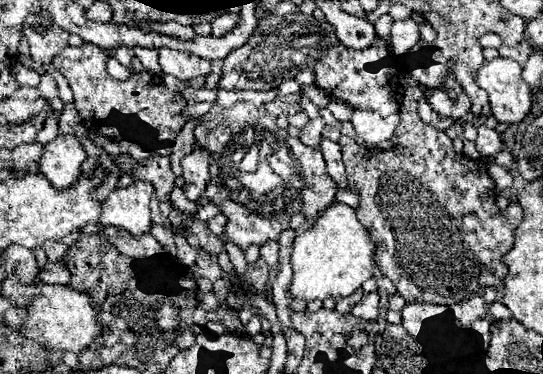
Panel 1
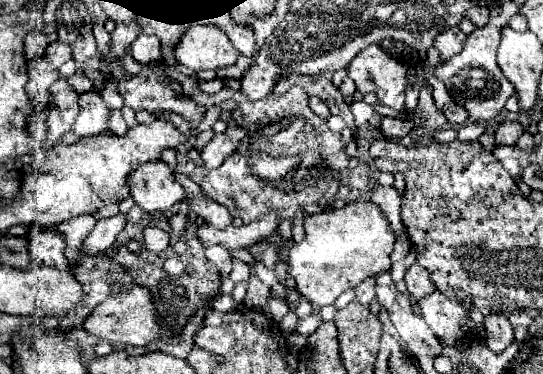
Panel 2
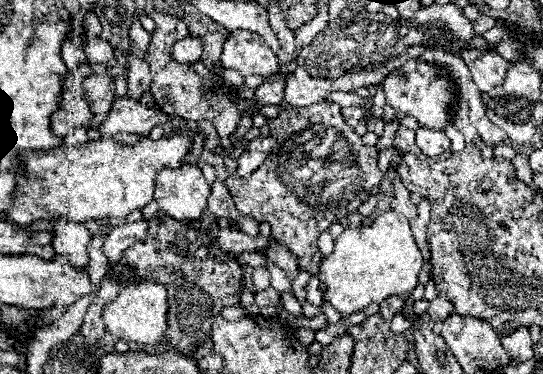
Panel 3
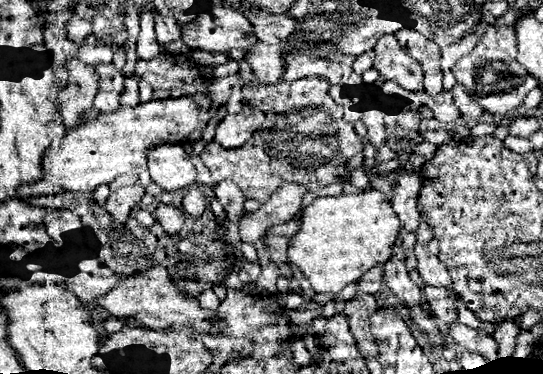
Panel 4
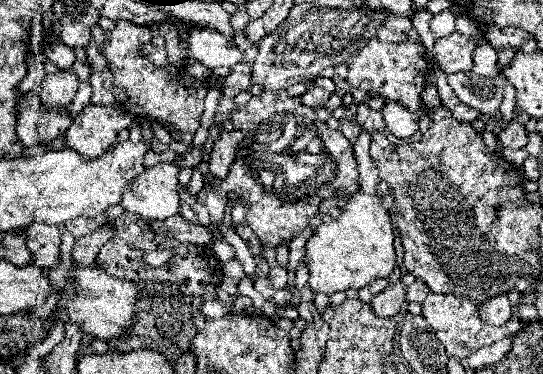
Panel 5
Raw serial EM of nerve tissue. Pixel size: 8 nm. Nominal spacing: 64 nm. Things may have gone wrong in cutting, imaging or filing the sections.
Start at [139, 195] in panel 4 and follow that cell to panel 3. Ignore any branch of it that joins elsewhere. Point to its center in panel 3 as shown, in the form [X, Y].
[121, 239]

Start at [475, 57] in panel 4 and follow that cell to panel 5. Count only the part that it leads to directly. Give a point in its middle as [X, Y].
[483, 88]

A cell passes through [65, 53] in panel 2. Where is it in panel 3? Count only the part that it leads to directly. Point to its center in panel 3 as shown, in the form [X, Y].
[99, 52]

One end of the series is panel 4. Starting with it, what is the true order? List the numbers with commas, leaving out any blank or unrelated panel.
4, 2, 3, 5, 1

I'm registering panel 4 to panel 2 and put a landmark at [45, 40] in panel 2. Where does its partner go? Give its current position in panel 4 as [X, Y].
[67, 14]

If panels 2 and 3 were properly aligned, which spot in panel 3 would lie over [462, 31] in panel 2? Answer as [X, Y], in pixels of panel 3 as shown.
[501, 54]

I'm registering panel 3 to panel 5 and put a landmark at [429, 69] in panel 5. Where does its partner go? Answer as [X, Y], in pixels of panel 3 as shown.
[466, 90]

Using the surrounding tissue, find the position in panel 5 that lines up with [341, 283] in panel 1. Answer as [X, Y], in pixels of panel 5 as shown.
[366, 273]

